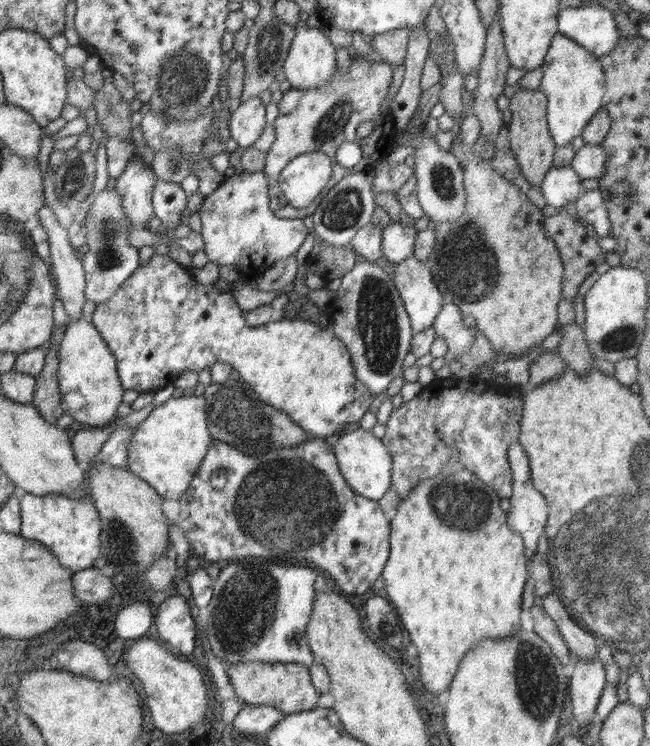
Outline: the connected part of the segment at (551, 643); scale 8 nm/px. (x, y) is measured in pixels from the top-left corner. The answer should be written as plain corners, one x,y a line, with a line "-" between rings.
533,605
530,612
534,622
533,631
546,642
563,666
568,665
572,661
572,652
564,642
556,623
542,607

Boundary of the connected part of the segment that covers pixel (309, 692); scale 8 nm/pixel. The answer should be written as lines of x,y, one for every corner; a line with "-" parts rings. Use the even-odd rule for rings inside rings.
242,661
230,663
227,673
237,697
243,703
273,706
285,714
315,709
321,696
312,684
307,666
296,663

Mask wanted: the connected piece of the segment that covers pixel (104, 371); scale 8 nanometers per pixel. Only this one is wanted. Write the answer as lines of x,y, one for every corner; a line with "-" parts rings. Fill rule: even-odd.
82,318
68,322
64,338
58,351
59,369
58,385
62,396
70,392
78,392
86,400
80,410
70,409
68,402
62,400
64,415
76,422
104,428
116,419
116,410
122,405
124,388
121,386
115,356
110,352
98,329

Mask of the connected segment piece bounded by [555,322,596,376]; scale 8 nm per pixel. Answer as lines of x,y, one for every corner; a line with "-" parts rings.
574,322
569,325
559,325
557,328
561,330
562,339
555,351
567,366
582,376
594,369
592,364
596,357
593,359
594,356
589,351
581,326

